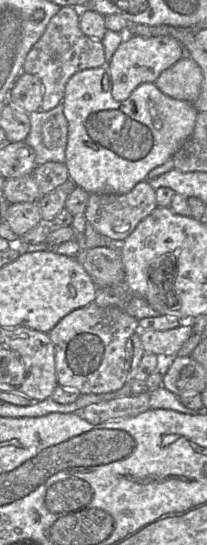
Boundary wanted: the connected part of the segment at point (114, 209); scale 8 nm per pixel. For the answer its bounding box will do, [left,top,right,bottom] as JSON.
[84,180,157,241]

